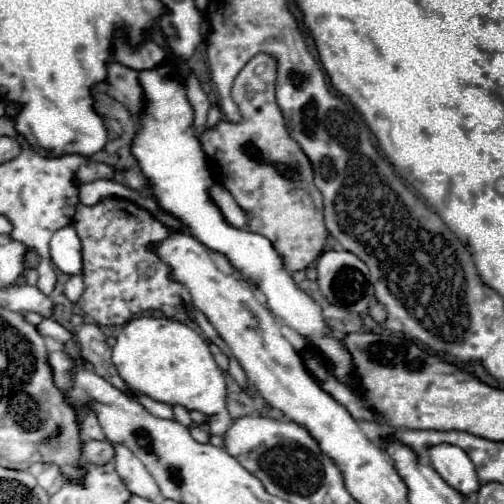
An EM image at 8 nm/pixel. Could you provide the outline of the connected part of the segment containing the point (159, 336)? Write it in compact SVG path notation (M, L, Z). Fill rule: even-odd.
M134 318L116 336L112 348L112 364L118 374L138 392L164 404L182 404L188 410L200 410L210 416L210 434L224 436L232 426L232 418L224 406L226 382L214 362L208 342L186 324L170 318Z

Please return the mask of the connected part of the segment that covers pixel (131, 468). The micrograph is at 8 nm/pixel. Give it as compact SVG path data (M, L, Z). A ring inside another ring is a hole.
M116 444L114 448L116 448L114 466L116 466L118 476L126 484L126 488L134 496L140 496L140 498L154 502L160 492L158 492L158 486L152 480L150 472L144 468L144 464L140 464L140 460L136 460L136 456L128 448L124 448L120 444Z

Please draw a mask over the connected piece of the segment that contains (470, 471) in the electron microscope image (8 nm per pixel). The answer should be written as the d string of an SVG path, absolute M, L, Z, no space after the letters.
M438 444L428 450L432 468L442 476L442 480L458 490L462 496L470 496L480 490L480 482L472 460L468 460L462 448L450 444Z

